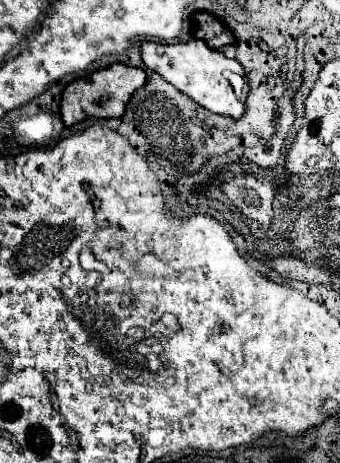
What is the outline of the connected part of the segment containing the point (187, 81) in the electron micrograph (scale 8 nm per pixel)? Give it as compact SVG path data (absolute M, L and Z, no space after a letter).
M189 40L185 44L157 44L157 42L143 42L141 46L141 56L147 68L159 72L167 82L171 82L177 90L193 98L199 106L231 116L231 118L241 118L245 112L245 104L239 102L237 94L233 92L229 80L223 76L223 70L233 70L245 76L243 66L237 60L227 58L219 50L211 50L203 40Z

